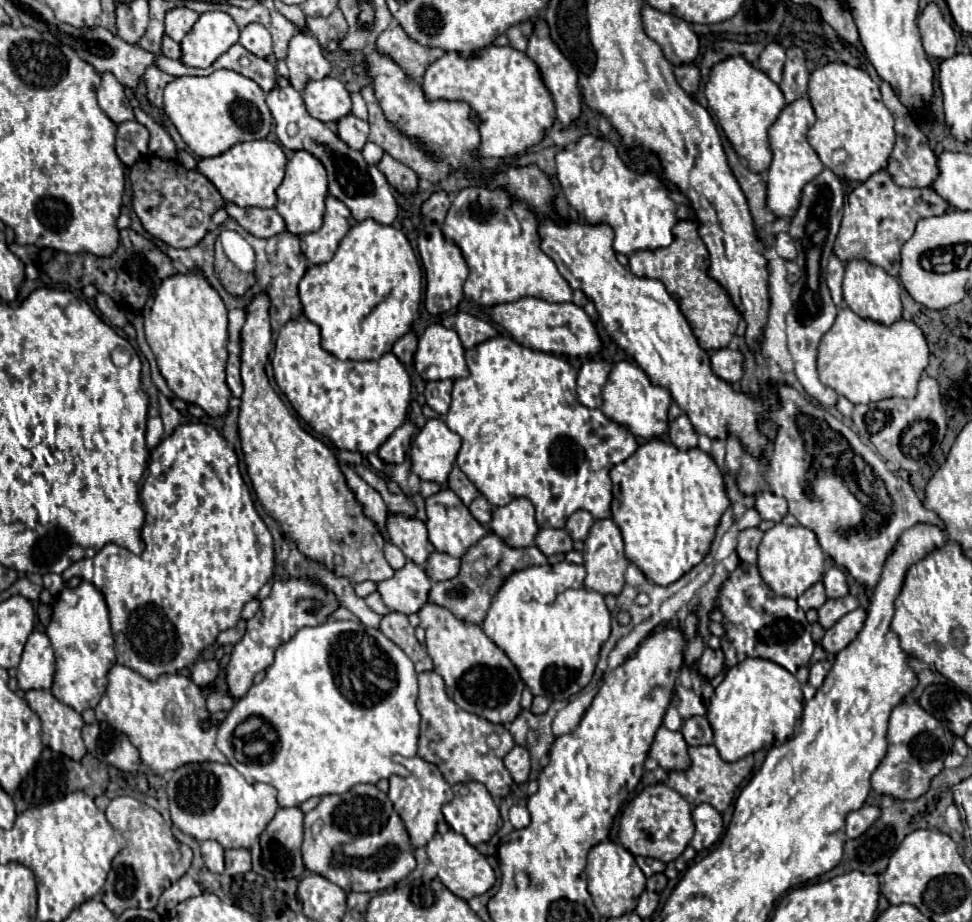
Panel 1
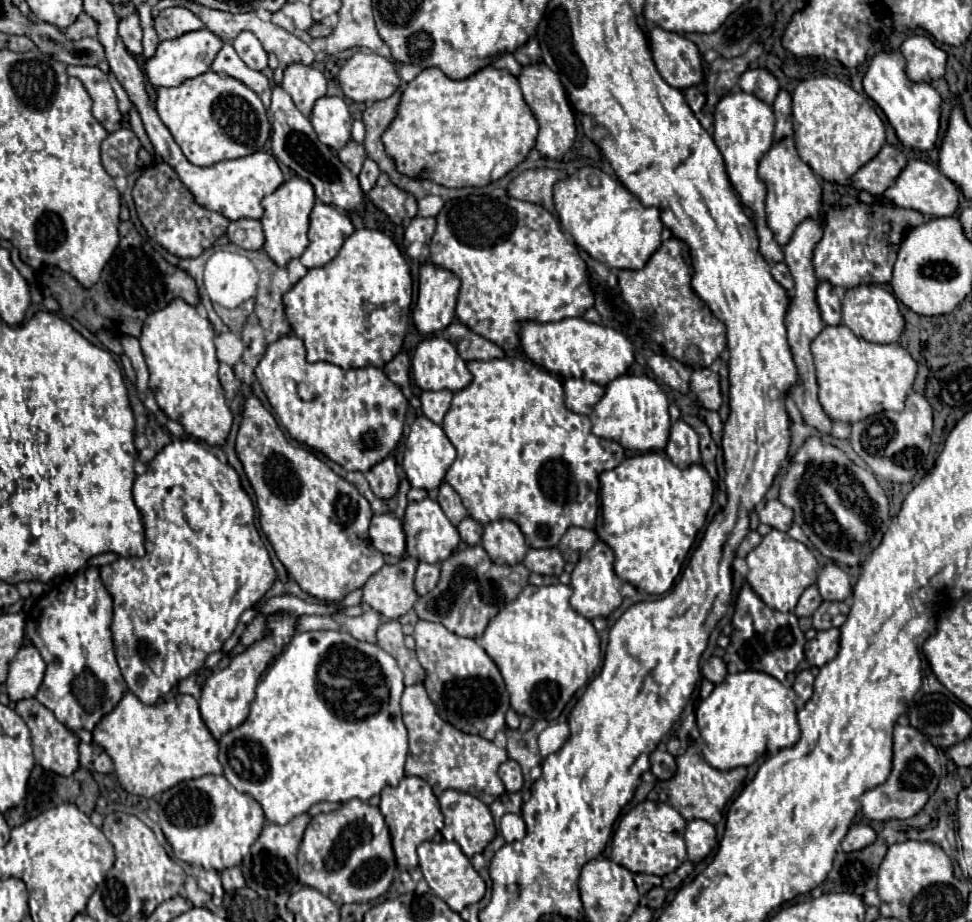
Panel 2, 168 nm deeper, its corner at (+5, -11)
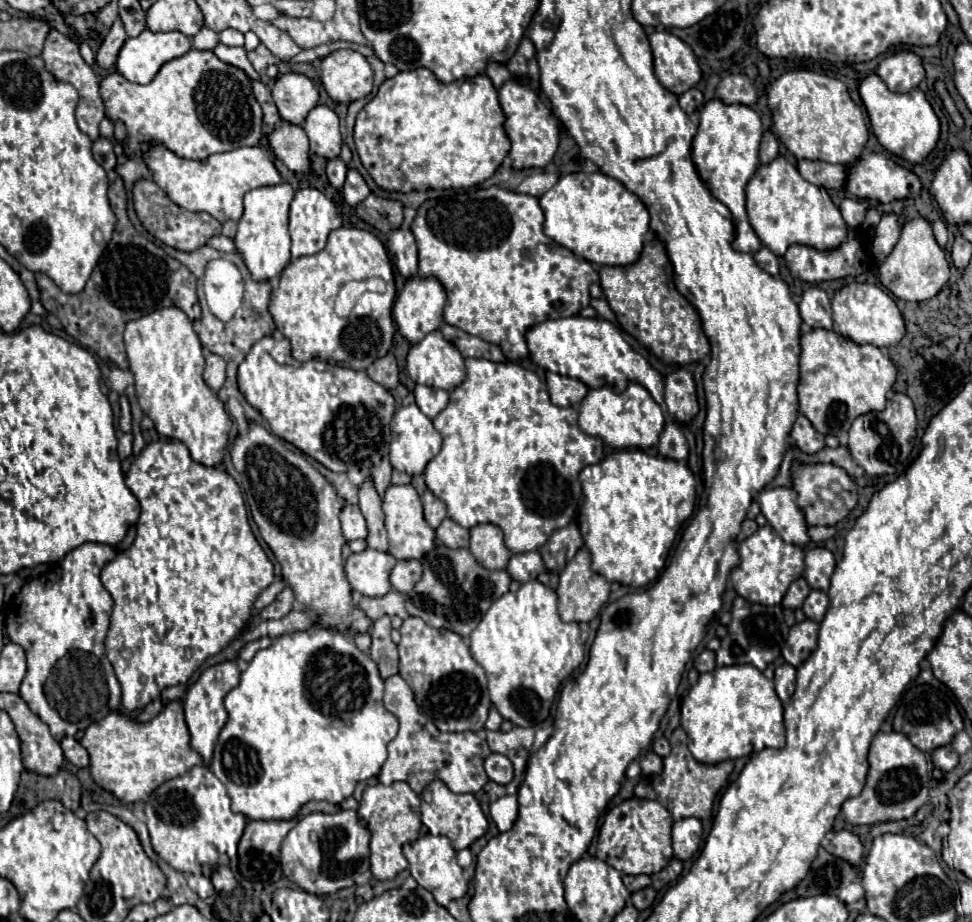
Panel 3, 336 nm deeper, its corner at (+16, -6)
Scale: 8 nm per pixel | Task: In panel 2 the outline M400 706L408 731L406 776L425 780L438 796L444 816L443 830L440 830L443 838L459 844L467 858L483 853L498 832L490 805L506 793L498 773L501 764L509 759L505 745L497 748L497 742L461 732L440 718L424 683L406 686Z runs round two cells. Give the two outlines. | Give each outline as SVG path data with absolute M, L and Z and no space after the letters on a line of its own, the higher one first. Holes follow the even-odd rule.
M424 683L406 686L401 697L400 706L403 722L408 731L409 753L407 753L405 764L406 776L418 776L419 779L425 780L438 797L447 790L457 790L467 792L467 794L482 800L483 803L491 805L493 801L497 801L506 793L505 786L498 773L501 764L509 759L505 745L497 748L495 746L497 742L484 739L479 735L461 732L453 724L449 724L446 720L440 718L434 702L429 699Z
M457 790L442 792L438 799L444 816L443 830L440 830L443 838L459 844L461 850L463 850L463 855L467 858L473 858L474 854L483 853L485 847L493 841L498 832L498 828L494 825L490 805L483 803L482 800L471 796L471 794L467 794L467 792Z

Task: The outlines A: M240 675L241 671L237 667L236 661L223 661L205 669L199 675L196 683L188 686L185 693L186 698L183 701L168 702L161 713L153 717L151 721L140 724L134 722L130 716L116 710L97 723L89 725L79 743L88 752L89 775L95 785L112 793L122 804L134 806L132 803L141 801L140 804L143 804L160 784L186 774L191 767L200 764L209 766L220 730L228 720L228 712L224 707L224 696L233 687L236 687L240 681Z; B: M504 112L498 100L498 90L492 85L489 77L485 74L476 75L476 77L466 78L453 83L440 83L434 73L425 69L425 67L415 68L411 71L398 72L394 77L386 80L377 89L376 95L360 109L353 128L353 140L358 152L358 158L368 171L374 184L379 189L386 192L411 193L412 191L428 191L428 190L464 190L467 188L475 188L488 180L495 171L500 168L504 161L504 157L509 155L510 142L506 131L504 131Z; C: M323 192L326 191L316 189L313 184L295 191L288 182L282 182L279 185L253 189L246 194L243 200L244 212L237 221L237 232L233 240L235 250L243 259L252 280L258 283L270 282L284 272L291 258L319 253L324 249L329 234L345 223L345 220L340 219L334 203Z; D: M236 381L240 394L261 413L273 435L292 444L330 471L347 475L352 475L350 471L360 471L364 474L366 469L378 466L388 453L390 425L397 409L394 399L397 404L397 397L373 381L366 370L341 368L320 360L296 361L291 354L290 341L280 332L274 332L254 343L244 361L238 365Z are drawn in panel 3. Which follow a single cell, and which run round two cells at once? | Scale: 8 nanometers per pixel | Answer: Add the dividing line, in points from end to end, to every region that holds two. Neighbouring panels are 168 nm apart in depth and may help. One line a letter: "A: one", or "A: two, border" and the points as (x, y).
A: two, border (182, 701), (183, 715), (189, 733), (189, 746), (203, 763)
B: one
C: two, border (295, 191), (288, 210), (291, 257)
D: one

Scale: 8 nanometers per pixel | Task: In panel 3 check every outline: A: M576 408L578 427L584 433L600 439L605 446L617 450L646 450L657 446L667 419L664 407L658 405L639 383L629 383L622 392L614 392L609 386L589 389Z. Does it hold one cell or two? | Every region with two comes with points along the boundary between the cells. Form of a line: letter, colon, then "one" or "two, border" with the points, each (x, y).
A: one

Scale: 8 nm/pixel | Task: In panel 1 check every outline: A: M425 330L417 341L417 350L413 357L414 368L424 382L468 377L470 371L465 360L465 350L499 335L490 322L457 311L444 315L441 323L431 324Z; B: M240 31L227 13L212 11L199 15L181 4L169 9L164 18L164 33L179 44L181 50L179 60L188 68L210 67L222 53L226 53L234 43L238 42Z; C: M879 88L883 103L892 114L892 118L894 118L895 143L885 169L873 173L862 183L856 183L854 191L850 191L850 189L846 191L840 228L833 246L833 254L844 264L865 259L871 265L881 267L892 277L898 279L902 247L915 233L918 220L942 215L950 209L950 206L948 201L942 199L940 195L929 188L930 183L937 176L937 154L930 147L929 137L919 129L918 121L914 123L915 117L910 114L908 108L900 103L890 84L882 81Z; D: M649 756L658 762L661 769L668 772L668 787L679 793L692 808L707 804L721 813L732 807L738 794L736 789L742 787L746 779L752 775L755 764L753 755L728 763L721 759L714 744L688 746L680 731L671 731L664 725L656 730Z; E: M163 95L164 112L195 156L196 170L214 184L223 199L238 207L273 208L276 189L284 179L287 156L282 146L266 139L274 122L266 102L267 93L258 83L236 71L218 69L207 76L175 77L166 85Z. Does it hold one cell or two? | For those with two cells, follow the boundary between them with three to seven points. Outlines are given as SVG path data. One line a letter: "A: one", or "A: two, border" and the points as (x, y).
A: two, border (440, 323), (451, 328), (457, 334), (461, 345), (465, 349)
B: two, border (199, 15), (183, 35), (179, 44)
C: two, border (882, 170), (901, 186), (928, 188)
D: two, border (688, 746), (687, 753), (690, 763), (687, 767), (683, 770), (670, 770), (668, 772)
E: two, border (265, 139), (259, 138), (238, 142), (214, 156), (195, 156)

